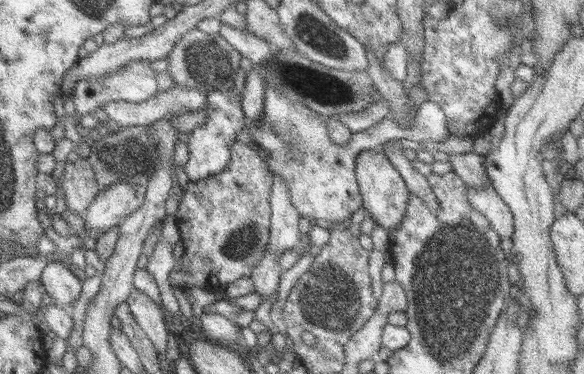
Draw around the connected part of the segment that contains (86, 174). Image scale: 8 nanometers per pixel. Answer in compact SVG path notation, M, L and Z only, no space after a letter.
M66 162L63 177L58 181L63 189L65 209L81 217L99 192L90 164L85 162L75 166Z

